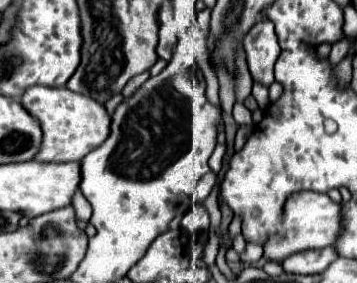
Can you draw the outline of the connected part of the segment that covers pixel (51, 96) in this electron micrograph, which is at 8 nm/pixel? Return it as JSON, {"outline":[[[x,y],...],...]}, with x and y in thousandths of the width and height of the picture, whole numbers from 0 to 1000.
{"outline":[[[87,304],[70,318],[59,346],[59,375],[104,417],[120,495],[115,530],[104,544],[104,572],[204,572],[227,565],[249,544],[249,530],[283,516],[294,502],[294,473],[305,473],[305,403],[294,396],[294,375],[277,360],[261,360],[249,339],[227,339],[199,325],[193,311],[137,311],[137,304]]]}

